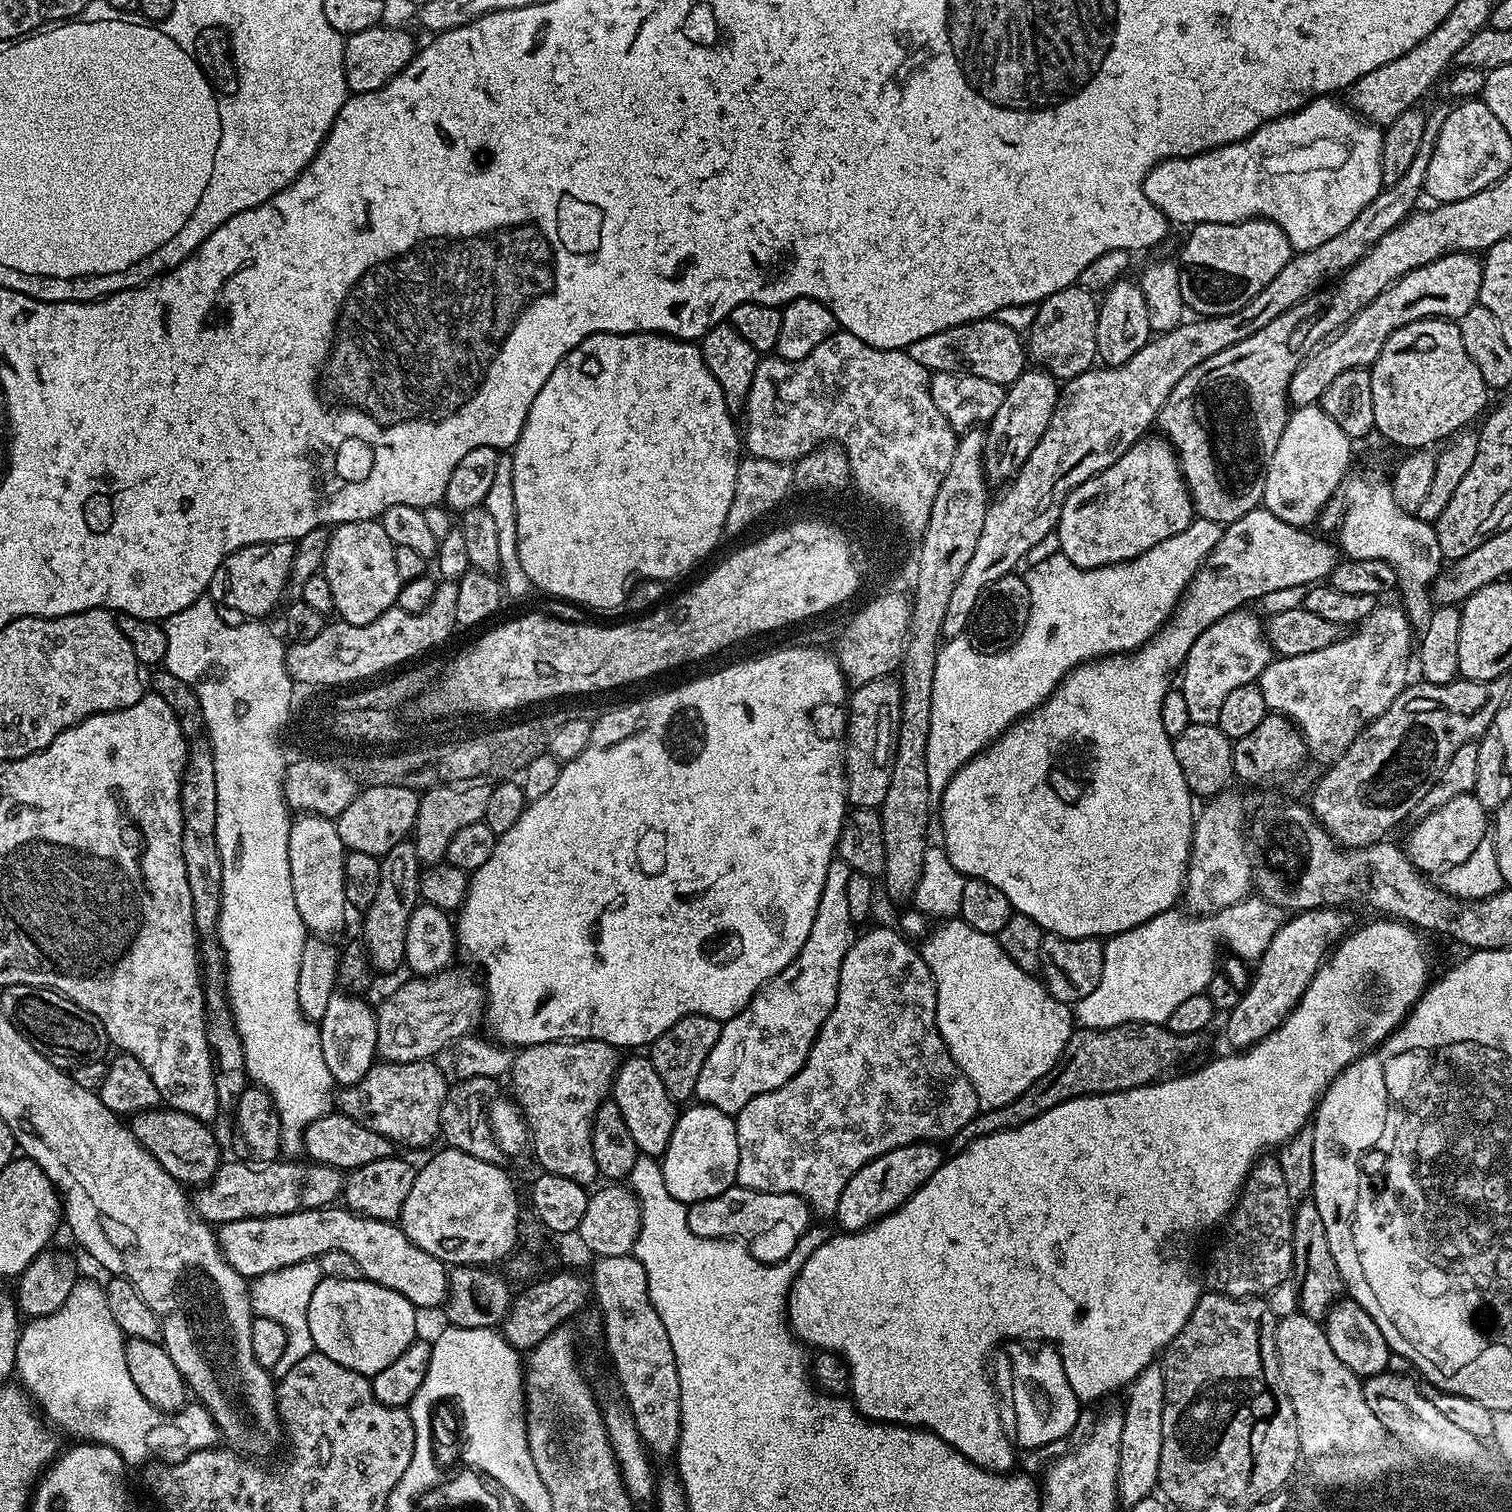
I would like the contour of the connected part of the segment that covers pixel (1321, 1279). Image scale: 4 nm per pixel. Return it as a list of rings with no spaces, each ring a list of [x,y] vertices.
[[[1305,1198],[1295,1205],[1293,1216],[1293,1254],[1295,1271],[1304,1277],[1298,1280],[1298,1308],[1305,1316],[1317,1322],[1327,1317],[1337,1300],[1345,1295],[1344,1277],[1330,1254],[1330,1242],[1326,1239],[1326,1225],[1318,1214],[1316,1201]]]

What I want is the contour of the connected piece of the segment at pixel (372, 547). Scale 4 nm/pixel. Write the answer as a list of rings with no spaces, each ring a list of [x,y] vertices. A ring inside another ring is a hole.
[[[379,519],[339,524],[331,531],[322,575],[327,578],[330,590],[333,591],[334,610],[341,615],[339,617],[343,623],[366,626],[395,605],[402,583],[398,578],[398,566],[394,566],[395,553],[396,545],[390,542],[386,530],[382,530]]]

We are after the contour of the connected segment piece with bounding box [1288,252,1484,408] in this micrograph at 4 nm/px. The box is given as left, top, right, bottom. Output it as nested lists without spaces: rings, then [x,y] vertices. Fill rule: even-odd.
[[[1448,252],[1442,258],[1430,262],[1395,280],[1374,302],[1370,302],[1359,314],[1345,324],[1339,332],[1324,341],[1312,355],[1298,366],[1294,378],[1290,378],[1288,399],[1296,408],[1316,404],[1334,378],[1355,368],[1368,368],[1378,358],[1386,338],[1402,326],[1410,326],[1419,320],[1459,321],[1478,303],[1484,265],[1479,255],[1470,252]]]

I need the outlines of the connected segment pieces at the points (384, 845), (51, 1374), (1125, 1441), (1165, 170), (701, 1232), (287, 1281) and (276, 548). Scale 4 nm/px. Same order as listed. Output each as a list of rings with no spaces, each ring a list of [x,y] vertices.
[[[404,785],[361,787],[357,791],[354,802],[350,802],[350,806],[346,806],[346,810],[342,810],[342,814],[335,817],[338,838],[342,838],[344,847],[348,852],[361,852],[377,858],[384,856],[391,848],[398,846],[398,842],[409,839],[410,833],[416,827],[419,805],[418,792],[414,789],[408,789]]]
[[[77,1279],[70,1290],[70,1298],[66,1298],[54,1314],[29,1319],[21,1327],[14,1376],[20,1379],[17,1380],[19,1387],[31,1397],[43,1419],[53,1429],[65,1428],[70,1435],[77,1436],[77,1441],[101,1444],[114,1450],[124,1459],[125,1465],[147,1465],[151,1460],[160,1462],[165,1458],[183,1458],[204,1448],[217,1447],[222,1440],[220,1430],[203,1404],[192,1402],[179,1412],[169,1414],[150,1406],[150,1402],[142,1398],[138,1386],[134,1386],[130,1378],[130,1370],[126,1370],[125,1343],[124,1331],[114,1318],[110,1318],[110,1306],[106,1306],[103,1287],[92,1280]]]
[[[1153,1362],[1142,1370],[1142,1374],[1132,1381],[1126,1389],[1128,1405],[1122,1408],[1122,1446],[1118,1454],[1118,1482],[1116,1483],[1117,1501],[1125,1509],[1142,1498],[1153,1495],[1158,1485],[1158,1458],[1162,1458],[1162,1406],[1166,1398],[1166,1378],[1163,1367]]]
[[[1331,95],[1318,96],[1309,99],[1304,107],[1298,111],[1292,112],[1288,116],[1279,116],[1276,120],[1272,120],[1269,124],[1263,124],[1258,130],[1254,130],[1254,134],[1250,134],[1244,140],[1239,140],[1233,144],[1223,144],[1221,148],[1211,148],[1209,152],[1199,152],[1196,156],[1179,156],[1173,160],[1162,160],[1159,164],[1155,164],[1150,170],[1150,174],[1146,174],[1144,179],[1144,193],[1146,198],[1150,198],[1160,213],[1173,225],[1188,224],[1187,226],[1195,226],[1197,224],[1237,224],[1243,220],[1269,220],[1274,222],[1282,230],[1282,234],[1286,234],[1286,238],[1290,242],[1290,246],[1297,253],[1314,250],[1316,246],[1322,245],[1330,238],[1334,238],[1349,226],[1366,206],[1373,202],[1384,184],[1382,178],[1382,146],[1384,145],[1383,131],[1377,125],[1368,123],[1362,116],[1356,115],[1347,103],[1338,101]]]
[[[733,1186],[714,1198],[697,1200],[688,1205],[688,1228],[695,1236],[711,1240],[735,1240],[744,1236],[764,1236],[786,1226],[792,1234],[807,1232],[814,1216],[801,1196],[785,1192],[759,1192]]]
[[[315,1259],[298,1262],[294,1266],[286,1266],[282,1270],[274,1270],[270,1274],[262,1274],[251,1281],[253,1313],[261,1320],[277,1320],[278,1326],[282,1326],[282,1330],[286,1334],[282,1361],[284,1372],[290,1371],[297,1362],[302,1362],[302,1358],[306,1358],[314,1351],[307,1311],[314,1288],[318,1286],[320,1279],[320,1262],[319,1259]]]
[[[279,540],[273,544],[251,544],[238,549],[224,559],[222,566],[218,566],[212,579],[211,599],[225,609],[228,607],[241,612],[244,615],[241,617],[264,618],[267,612],[281,607],[280,599],[286,596],[288,575],[295,553],[295,547],[287,540]]]

